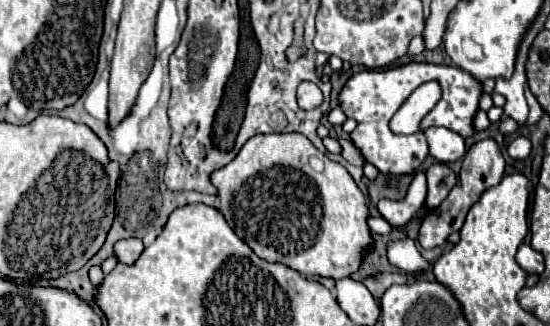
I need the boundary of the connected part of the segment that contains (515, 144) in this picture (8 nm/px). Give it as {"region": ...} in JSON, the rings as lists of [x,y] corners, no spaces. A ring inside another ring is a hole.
{"region":[[[524,136],[514,138],[514,140],[510,142],[510,146],[508,146],[508,154],[510,154],[512,158],[516,158],[516,160],[528,158],[530,150],[532,150],[532,142],[530,142],[528,138],[524,138]]]}

